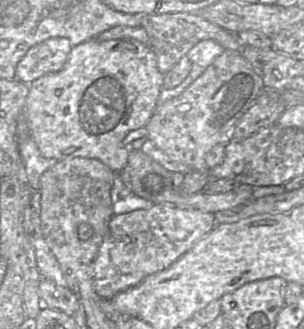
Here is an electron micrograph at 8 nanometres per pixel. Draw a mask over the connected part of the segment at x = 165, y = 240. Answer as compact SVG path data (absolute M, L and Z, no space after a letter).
M154 204L148 210L135 210L113 215L108 232L93 262L93 288L103 300L111 300L116 294L138 285L147 276L168 268L201 238L217 225L217 216L198 210L181 209L173 204Z

